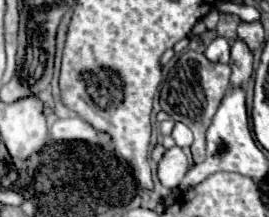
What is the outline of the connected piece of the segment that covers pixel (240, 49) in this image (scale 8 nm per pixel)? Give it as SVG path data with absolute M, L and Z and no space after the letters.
M237 38L231 46L231 86L245 86L247 78L253 72L253 52L249 50L249 46Z

